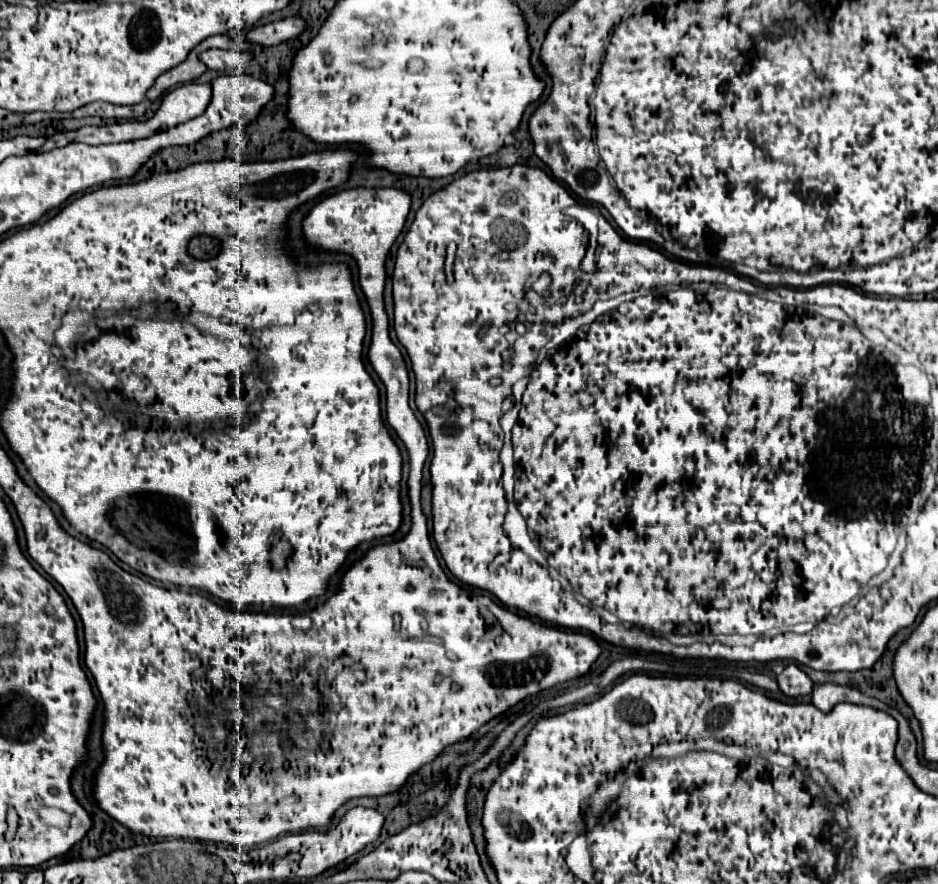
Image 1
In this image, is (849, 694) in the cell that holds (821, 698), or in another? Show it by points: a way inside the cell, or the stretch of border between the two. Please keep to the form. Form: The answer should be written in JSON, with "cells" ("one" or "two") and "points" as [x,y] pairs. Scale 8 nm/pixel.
{"cells":"one","points":[[835,690]]}

